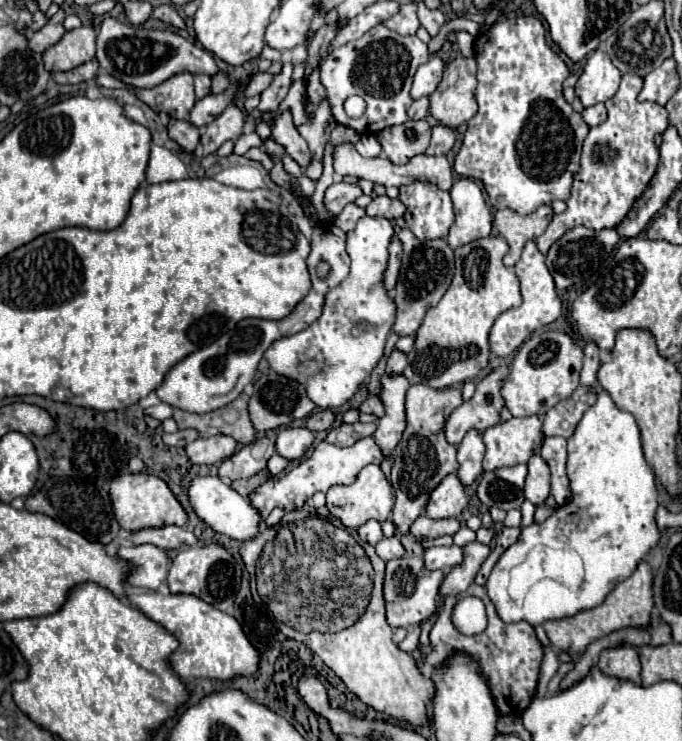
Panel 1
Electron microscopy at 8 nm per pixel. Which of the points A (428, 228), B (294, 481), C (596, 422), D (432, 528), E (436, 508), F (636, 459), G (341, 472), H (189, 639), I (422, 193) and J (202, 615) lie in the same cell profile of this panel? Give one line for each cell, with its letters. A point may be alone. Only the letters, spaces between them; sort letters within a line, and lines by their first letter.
A I
B G
C F
D
E
H J

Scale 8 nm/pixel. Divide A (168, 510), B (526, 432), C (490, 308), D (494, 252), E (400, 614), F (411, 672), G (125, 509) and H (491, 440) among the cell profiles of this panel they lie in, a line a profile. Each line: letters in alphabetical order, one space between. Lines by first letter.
A G
B H
C D
E
F

